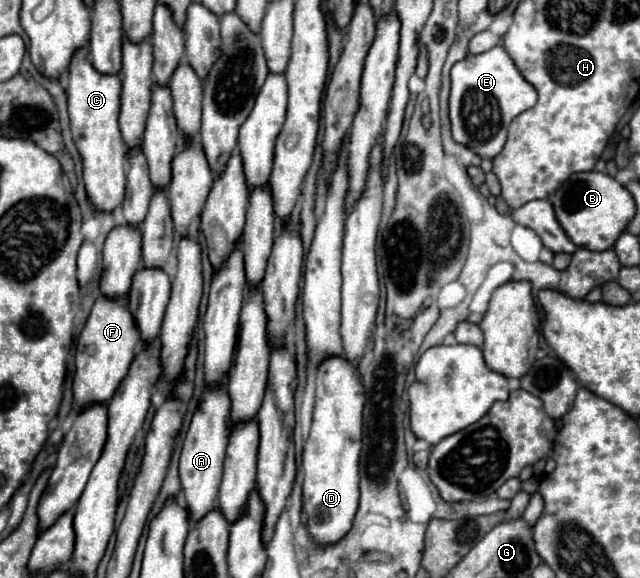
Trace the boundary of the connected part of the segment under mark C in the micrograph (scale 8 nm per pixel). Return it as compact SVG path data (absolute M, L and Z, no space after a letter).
M81 48L75 52L69 68L69 116L71 116L71 134L77 146L77 152L83 162L83 180L87 198L97 212L113 212L123 204L125 198L125 152L127 146L119 132L119 96L121 96L121 78L99 74L87 60L87 50Z

